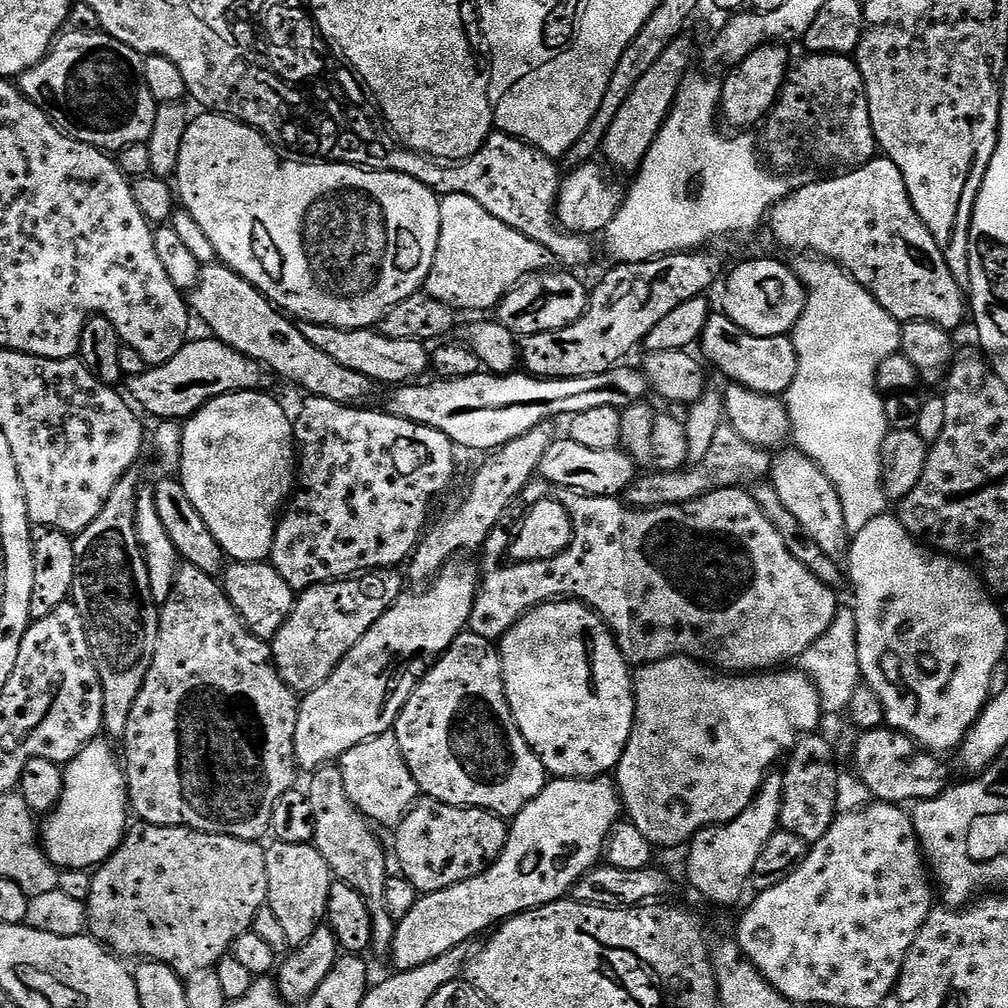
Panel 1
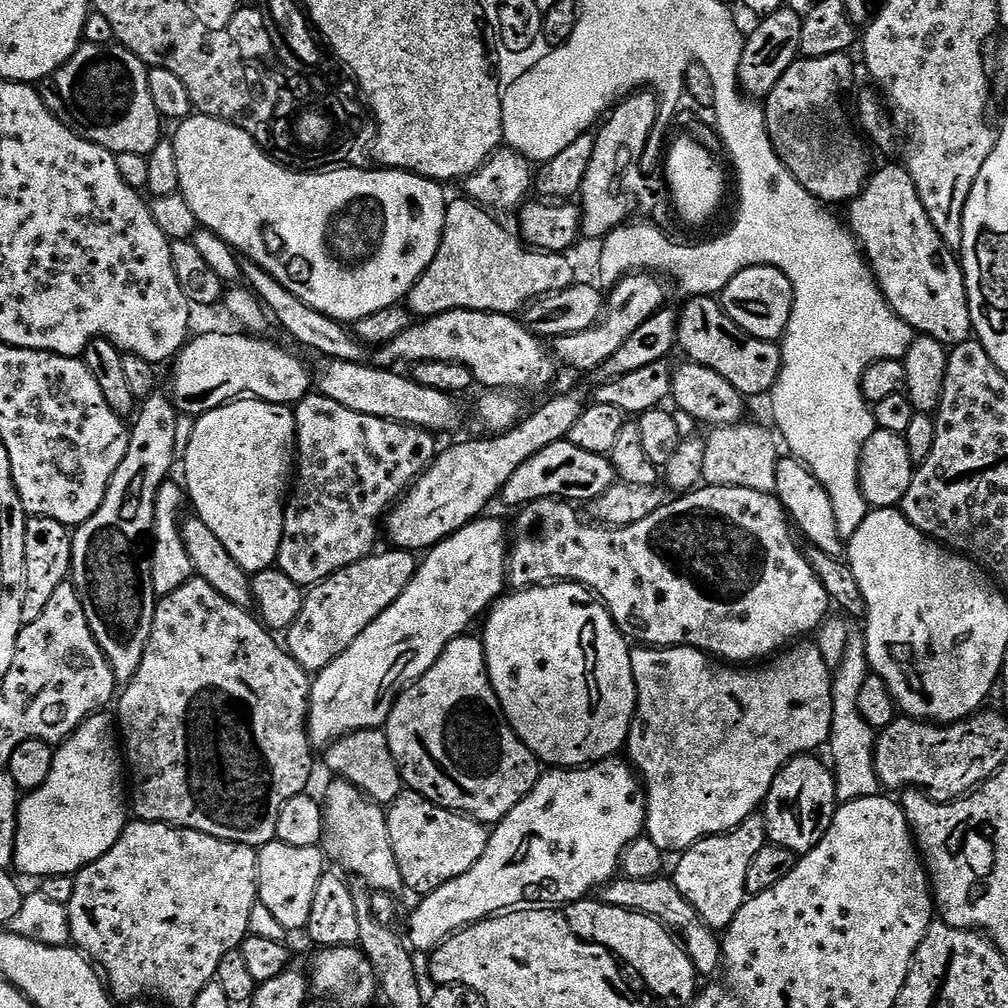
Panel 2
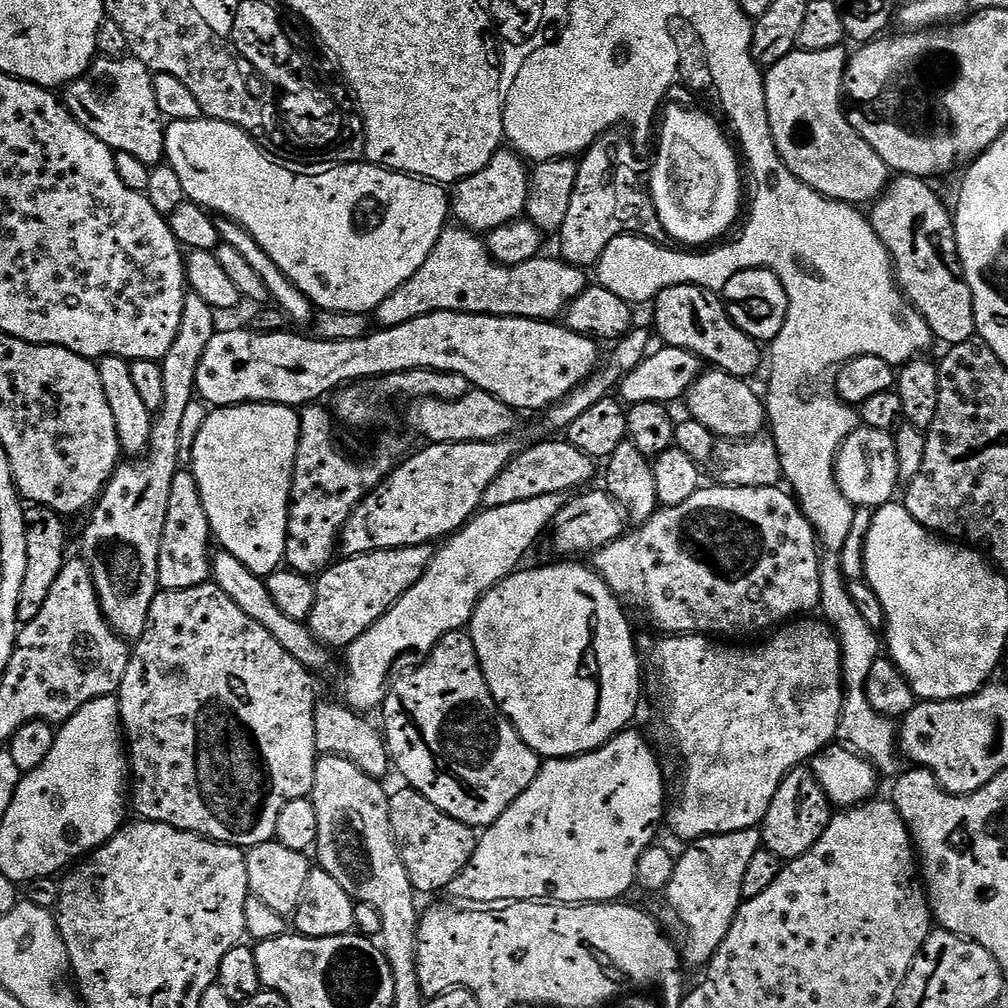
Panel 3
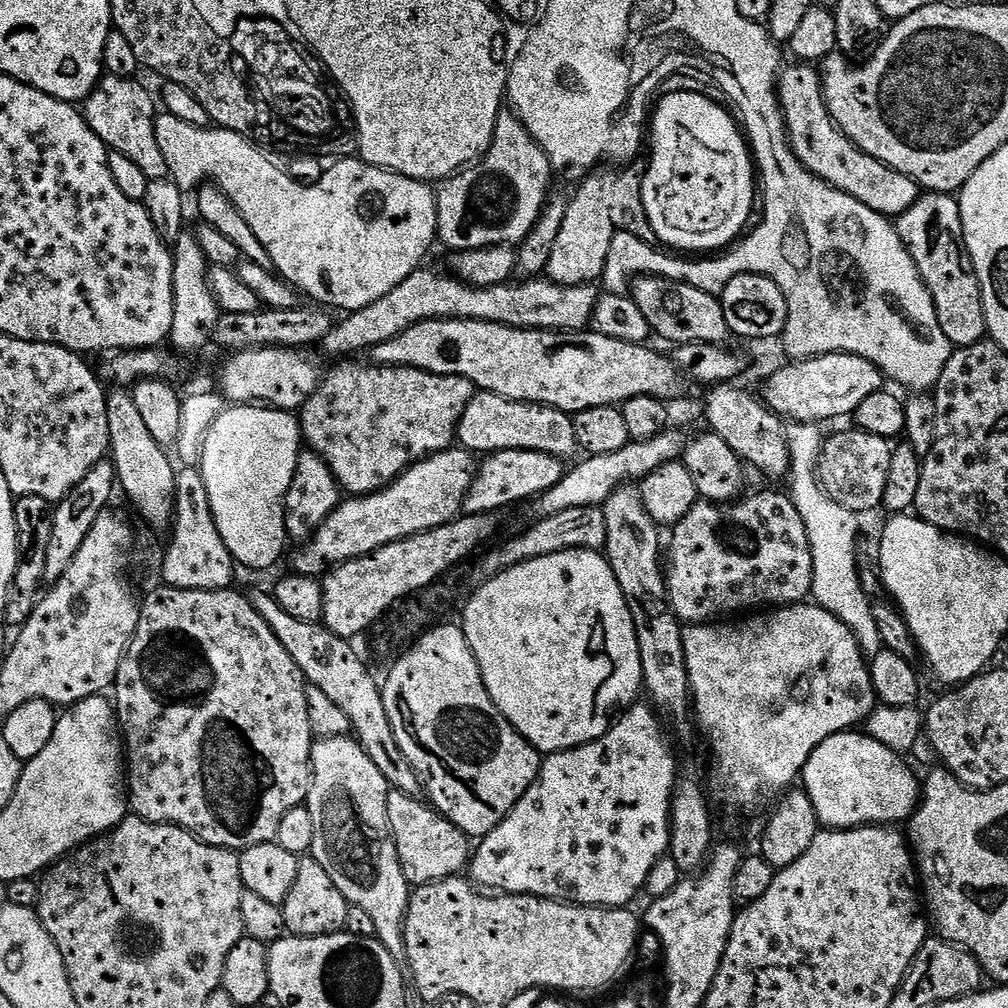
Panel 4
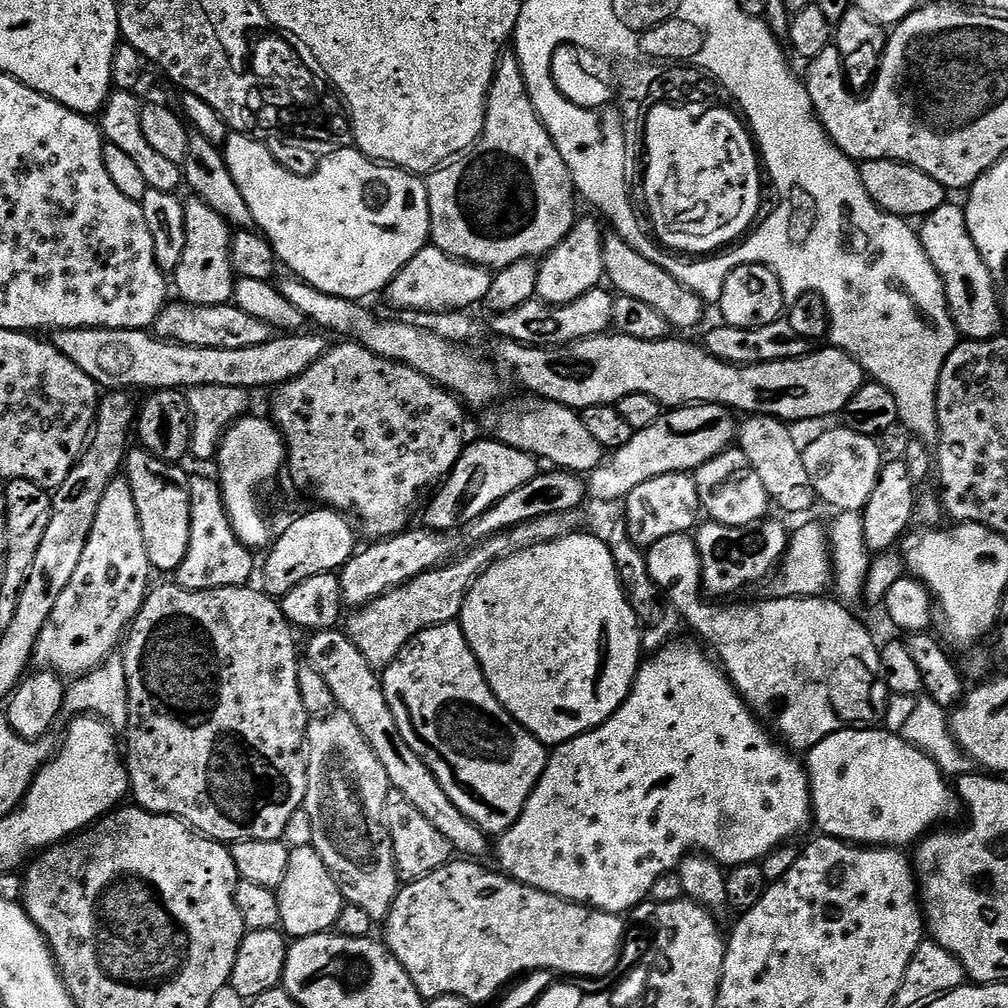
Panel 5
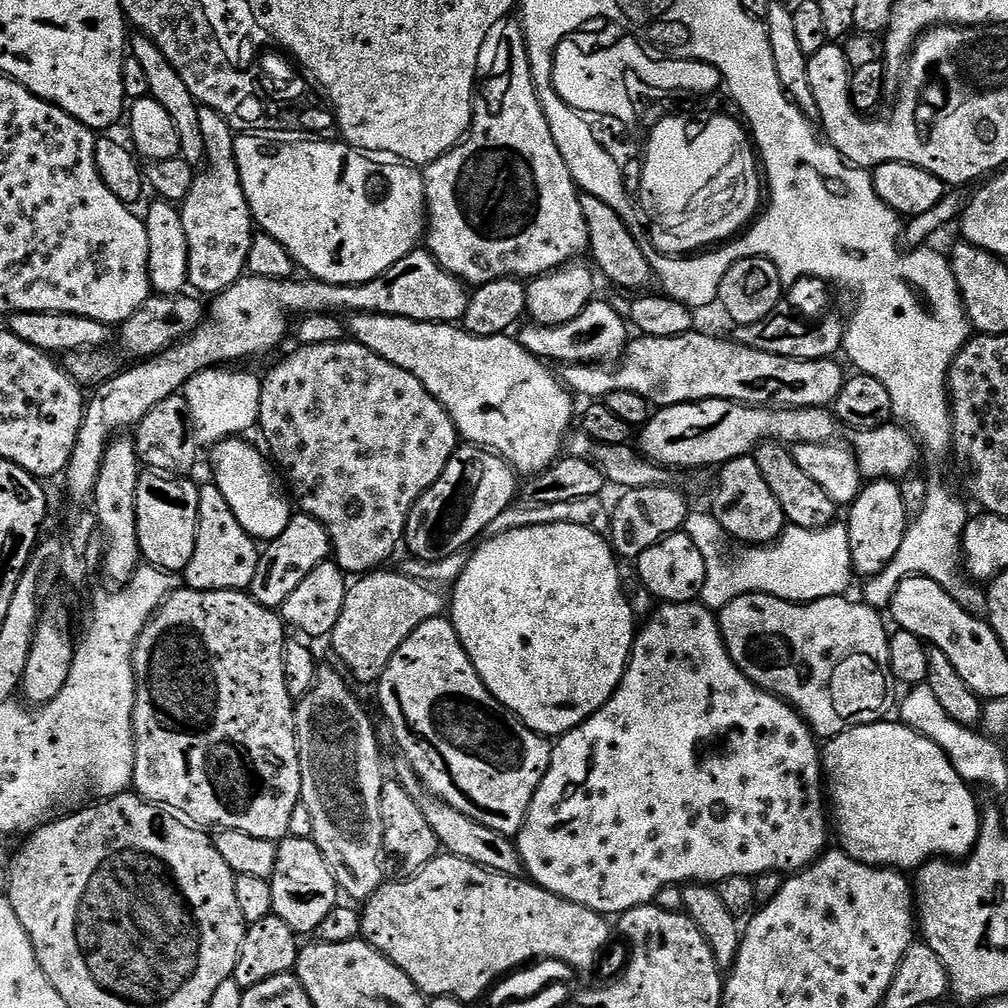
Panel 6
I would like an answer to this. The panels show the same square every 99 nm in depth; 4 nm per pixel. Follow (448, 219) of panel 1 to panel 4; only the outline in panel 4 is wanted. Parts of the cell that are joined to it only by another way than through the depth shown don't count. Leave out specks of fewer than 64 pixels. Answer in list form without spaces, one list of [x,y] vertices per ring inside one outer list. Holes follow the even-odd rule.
[[[421,266],[411,272],[401,284],[394,286],[390,294],[382,294],[378,302],[370,302],[357,312],[347,313],[344,320],[333,323],[330,334],[322,341],[324,352],[336,358],[348,358],[352,352],[376,348],[382,342],[390,342],[410,326],[423,320],[485,320],[511,328],[533,328],[539,332],[580,332],[592,323],[592,315],[602,295],[596,284],[566,286],[555,284],[547,278],[528,278],[524,284],[509,282],[476,288],[457,280],[447,271],[435,272],[429,266]]]

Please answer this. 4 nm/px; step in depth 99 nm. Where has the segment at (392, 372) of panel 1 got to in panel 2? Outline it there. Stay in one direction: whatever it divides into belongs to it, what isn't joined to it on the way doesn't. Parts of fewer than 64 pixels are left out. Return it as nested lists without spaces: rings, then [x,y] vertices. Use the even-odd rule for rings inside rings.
[[[241,259],[240,275],[243,283],[251,291],[255,292],[256,299],[271,313],[274,320],[274,315],[276,315],[277,322],[302,347],[309,348],[312,352],[317,352],[320,358],[330,360],[345,360],[346,362],[359,364],[365,359],[365,345],[356,339],[353,329],[347,323],[330,318],[326,314],[316,312],[310,306],[306,306],[306,302],[302,302],[302,298],[294,298],[294,294],[290,294],[290,290],[286,290],[286,286],[282,286],[282,282],[278,282],[270,274],[266,274],[266,270],[262,270],[262,266],[258,266],[250,259]]]

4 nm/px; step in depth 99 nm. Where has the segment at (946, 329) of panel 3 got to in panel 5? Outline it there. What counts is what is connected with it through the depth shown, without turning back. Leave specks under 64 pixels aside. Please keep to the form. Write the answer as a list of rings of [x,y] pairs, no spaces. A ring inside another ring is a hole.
[[[945,202],[938,210],[923,217],[921,224],[924,225],[919,225],[918,235],[944,283],[946,302],[957,333],[966,340],[993,340],[1001,335],[1005,331],[1006,314],[1000,309],[1000,294],[994,278],[964,224],[963,207],[959,203]]]

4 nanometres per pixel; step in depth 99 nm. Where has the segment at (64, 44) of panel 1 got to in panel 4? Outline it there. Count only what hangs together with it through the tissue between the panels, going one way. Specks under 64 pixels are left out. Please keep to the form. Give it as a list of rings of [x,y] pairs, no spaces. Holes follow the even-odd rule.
[[[105,75],[88,99],[83,101],[84,119],[105,146],[118,154],[126,154],[126,158],[131,158],[149,181],[166,180],[169,179],[168,164],[158,147],[158,138],[154,136],[158,104],[154,96],[152,101],[151,94],[138,81],[127,76]]]

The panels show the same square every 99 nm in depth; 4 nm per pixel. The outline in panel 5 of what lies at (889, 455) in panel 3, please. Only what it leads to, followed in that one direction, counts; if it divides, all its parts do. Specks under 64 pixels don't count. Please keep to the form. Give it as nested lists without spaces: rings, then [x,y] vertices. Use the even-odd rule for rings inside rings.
[[[847,426],[839,427],[828,428],[818,433],[808,445],[803,445],[806,474],[810,474],[817,497],[836,508],[832,510],[837,513],[863,513],[866,502],[870,502],[870,494],[874,494],[874,486],[878,486],[878,474],[882,467],[880,448],[873,437],[858,434]]]

